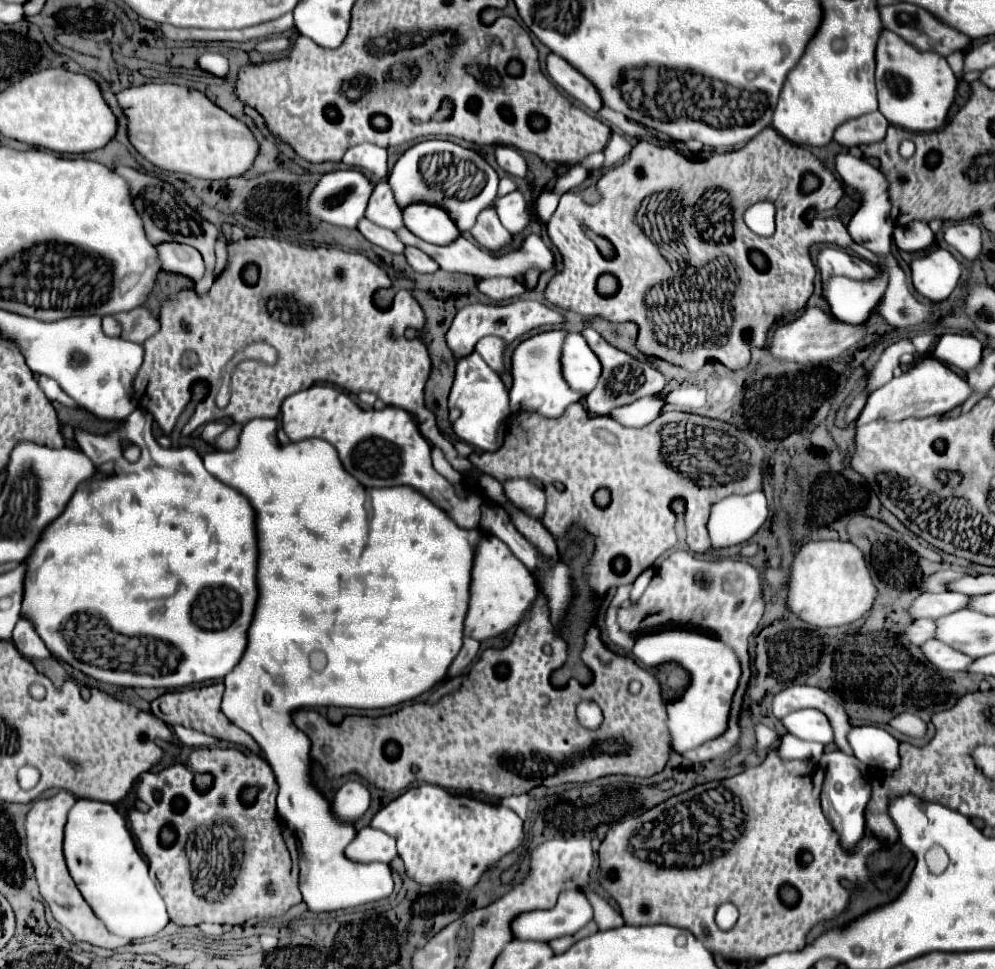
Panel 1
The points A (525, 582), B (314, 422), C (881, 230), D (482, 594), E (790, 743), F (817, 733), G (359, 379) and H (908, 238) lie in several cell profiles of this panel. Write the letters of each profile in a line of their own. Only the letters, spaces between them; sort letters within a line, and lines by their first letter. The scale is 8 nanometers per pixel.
A D
B
C
E
F
G
H

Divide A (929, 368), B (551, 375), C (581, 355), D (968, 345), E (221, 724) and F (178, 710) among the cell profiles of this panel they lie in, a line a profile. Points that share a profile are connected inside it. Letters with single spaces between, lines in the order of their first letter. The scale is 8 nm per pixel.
A
B
C
D
E F

